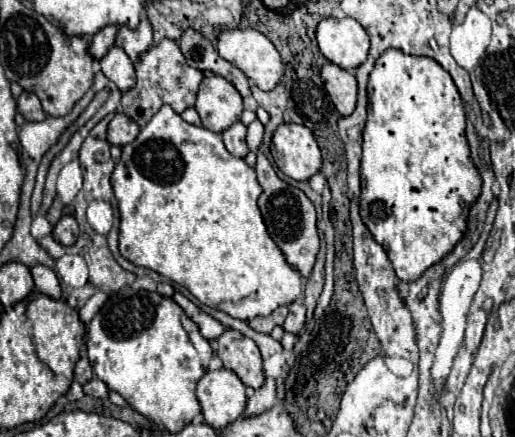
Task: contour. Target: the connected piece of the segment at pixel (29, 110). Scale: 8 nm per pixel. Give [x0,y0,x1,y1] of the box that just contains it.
[18,91,46,121]

